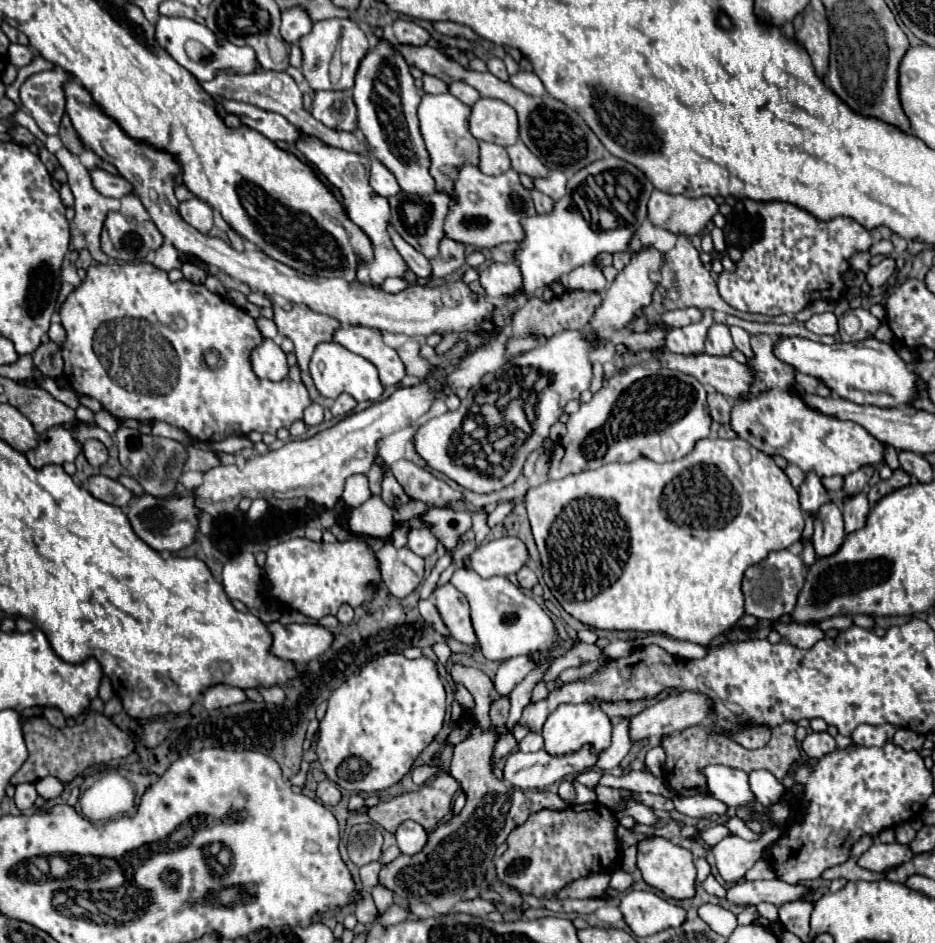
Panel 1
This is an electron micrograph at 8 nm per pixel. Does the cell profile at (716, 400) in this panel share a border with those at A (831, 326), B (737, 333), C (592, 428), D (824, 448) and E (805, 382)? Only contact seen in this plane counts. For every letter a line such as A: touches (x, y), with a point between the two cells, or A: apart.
A: apart
B: apart
C: touches (707, 403)
D: touches (730, 412)
E: apart

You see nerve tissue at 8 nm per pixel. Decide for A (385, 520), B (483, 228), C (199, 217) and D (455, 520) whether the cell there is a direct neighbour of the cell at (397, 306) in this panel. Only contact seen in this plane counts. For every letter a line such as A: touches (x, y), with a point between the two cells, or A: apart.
A: apart
B: apart
C: touches (188, 223)
D: apart

